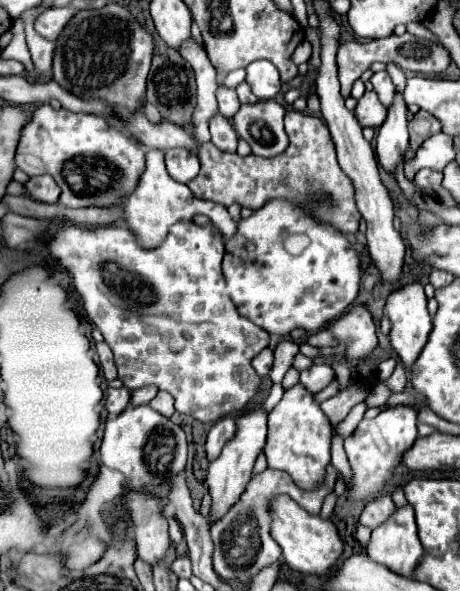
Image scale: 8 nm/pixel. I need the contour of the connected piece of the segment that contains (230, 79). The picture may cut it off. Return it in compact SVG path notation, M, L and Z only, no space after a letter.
M242 68L242 70L232 70L230 74L226 74L222 82L224 82L224 86L230 86L230 88L236 88L236 86L238 86L238 84L240 84L240 82L242 82L244 78L246 78L246 70Z

